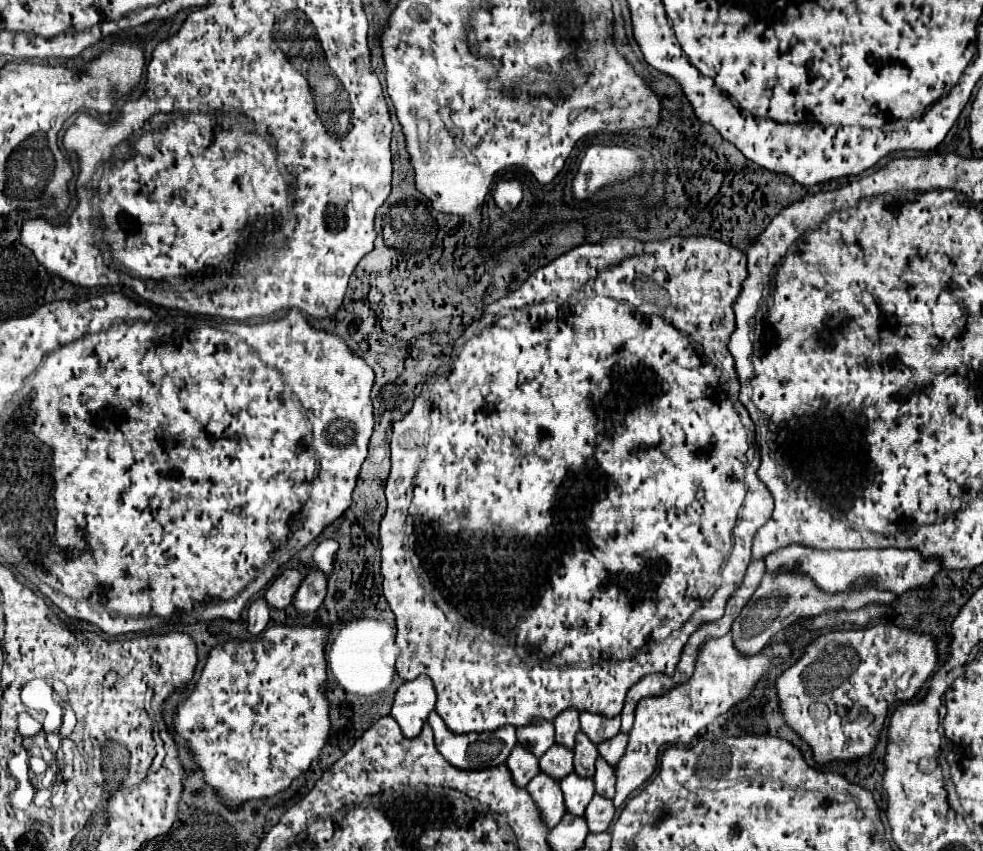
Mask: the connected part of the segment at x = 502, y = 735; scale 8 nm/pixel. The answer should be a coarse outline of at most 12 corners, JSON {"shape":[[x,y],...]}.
{"shape":[[429,716],[435,746],[461,770],[495,768],[517,744],[513,728],[497,734],[449,734]]}

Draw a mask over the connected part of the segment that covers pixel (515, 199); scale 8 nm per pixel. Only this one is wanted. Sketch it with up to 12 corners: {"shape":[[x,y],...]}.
{"shape":[[516,178],[499,181],[493,199],[503,212],[523,200]]}

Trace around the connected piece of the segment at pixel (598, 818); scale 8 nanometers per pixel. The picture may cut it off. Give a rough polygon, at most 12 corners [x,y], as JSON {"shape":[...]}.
{"shape":[[595,794],[585,810],[589,832],[607,832],[613,802]]}

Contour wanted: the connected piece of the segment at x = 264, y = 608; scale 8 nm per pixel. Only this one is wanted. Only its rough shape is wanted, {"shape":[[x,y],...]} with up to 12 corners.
{"shape":[[265,598],[249,606],[247,632],[259,636],[269,622]]}

